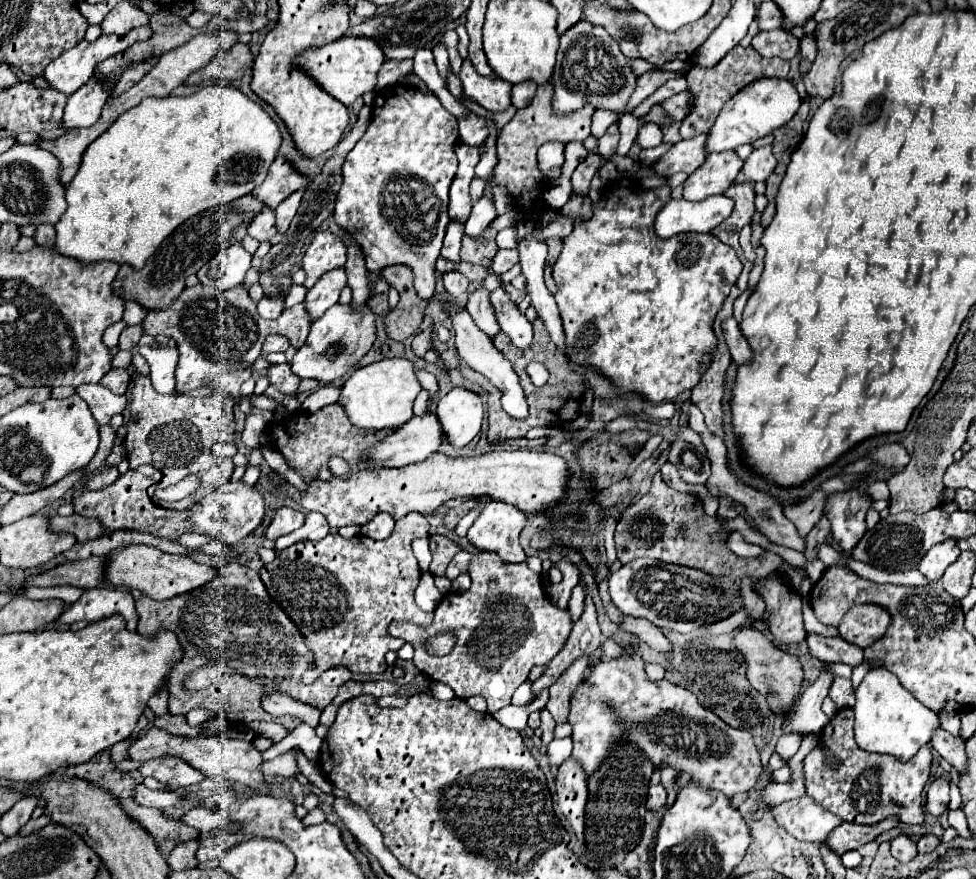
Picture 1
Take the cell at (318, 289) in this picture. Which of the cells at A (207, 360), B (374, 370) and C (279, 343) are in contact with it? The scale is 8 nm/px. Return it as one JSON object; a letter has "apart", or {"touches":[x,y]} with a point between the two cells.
{"A":{"touches":[307,312]},"B":"apart","C":"apart"}

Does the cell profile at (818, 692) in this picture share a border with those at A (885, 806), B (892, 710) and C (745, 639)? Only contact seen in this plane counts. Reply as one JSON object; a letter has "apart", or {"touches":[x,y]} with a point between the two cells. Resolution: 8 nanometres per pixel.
{"A":{"touches":[824,725]},"B":"apart","C":{"touches":[792,705]}}

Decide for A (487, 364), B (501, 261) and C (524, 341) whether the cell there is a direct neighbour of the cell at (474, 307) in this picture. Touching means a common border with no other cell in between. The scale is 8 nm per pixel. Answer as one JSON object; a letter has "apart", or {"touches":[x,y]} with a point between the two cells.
{"A":{"touches":[476,324]},"B":"apart","C":{"touches":[494,311]}}

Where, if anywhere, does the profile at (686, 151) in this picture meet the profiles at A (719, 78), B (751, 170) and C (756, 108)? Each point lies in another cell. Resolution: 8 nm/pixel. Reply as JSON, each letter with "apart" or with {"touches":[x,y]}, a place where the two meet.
{"A":{"touches":[695,136]},"B":"apart","C":{"touches":[705,143]}}

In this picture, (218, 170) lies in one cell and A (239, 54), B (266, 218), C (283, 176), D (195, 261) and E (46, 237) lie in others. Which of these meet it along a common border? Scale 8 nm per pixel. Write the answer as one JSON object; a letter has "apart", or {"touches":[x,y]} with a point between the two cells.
{"A":{"touches":[216,82]},"B":"apart","C":{"touches":[266,174]},"D":{"touches":[180,224]},"E":{"touches":[55,237]}}

